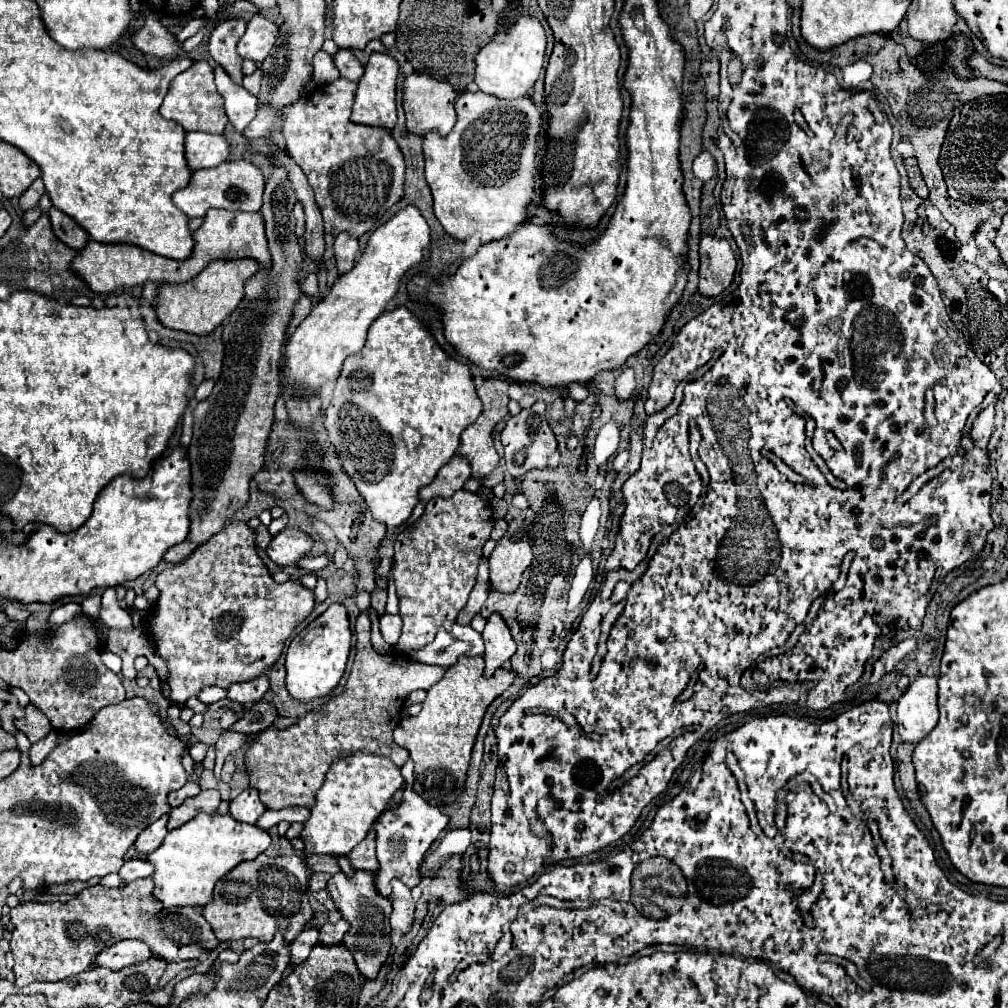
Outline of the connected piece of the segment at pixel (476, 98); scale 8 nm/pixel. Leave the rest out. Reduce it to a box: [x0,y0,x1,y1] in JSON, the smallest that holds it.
[424,90,546,244]

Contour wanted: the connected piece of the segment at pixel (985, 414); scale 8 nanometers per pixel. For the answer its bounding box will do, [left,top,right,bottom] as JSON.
[971,404,995,450]

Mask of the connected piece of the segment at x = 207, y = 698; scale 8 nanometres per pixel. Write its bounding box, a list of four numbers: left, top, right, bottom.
[200,686,226,704]

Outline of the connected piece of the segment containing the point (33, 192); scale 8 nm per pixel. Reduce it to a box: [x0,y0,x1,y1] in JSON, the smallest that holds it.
[18,178,46,212]

